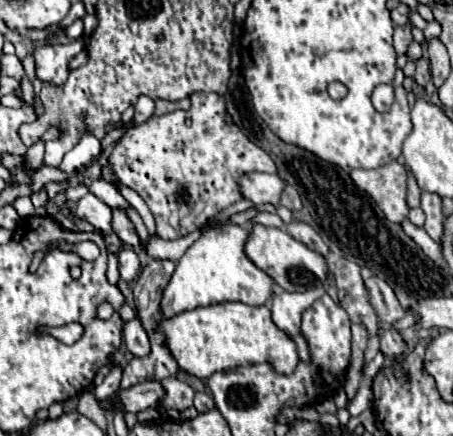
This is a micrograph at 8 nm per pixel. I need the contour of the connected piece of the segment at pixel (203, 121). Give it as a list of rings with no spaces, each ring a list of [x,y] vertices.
[[[197,91],[189,99],[189,111],[151,117],[145,125],[127,129],[107,161],[113,171],[111,183],[117,189],[125,185],[143,197],[155,217],[161,239],[179,239],[185,221],[187,227],[199,227],[199,217],[207,205],[217,213],[237,203],[241,199],[237,181],[247,171],[277,173],[273,159],[263,149],[253,145],[237,125],[223,121],[225,101],[221,95]]]

